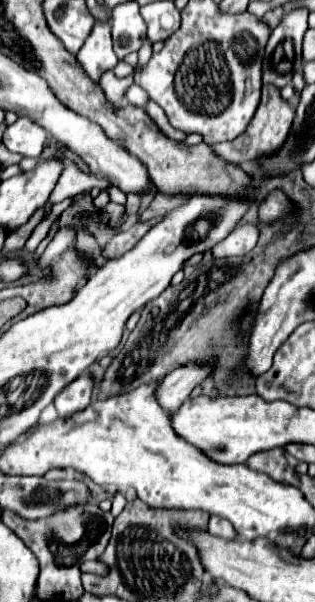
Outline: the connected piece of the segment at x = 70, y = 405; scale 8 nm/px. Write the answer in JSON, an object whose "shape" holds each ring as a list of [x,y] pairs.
{"shape":[[[85,370],[79,378],[67,384],[55,398],[55,408],[59,412],[59,418],[69,418],[71,414],[87,408],[91,404],[93,386],[95,386],[95,380],[89,370]]]}

